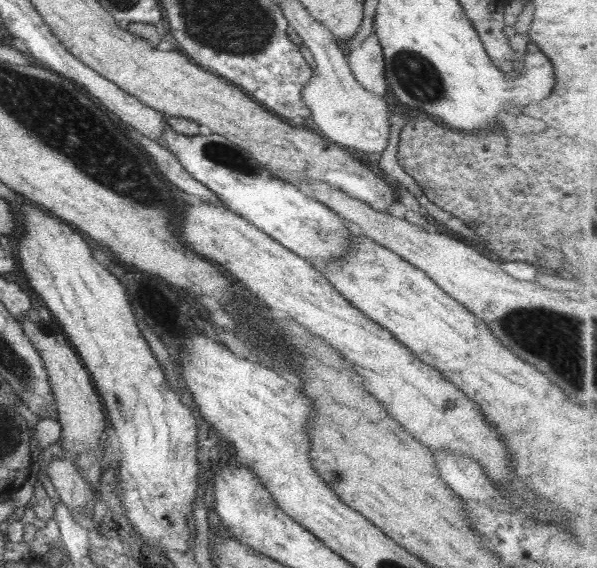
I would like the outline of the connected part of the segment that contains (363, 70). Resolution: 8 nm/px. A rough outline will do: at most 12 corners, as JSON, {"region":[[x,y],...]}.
{"region":[[373,33],[349,51],[362,89],[389,94],[381,47]]}

